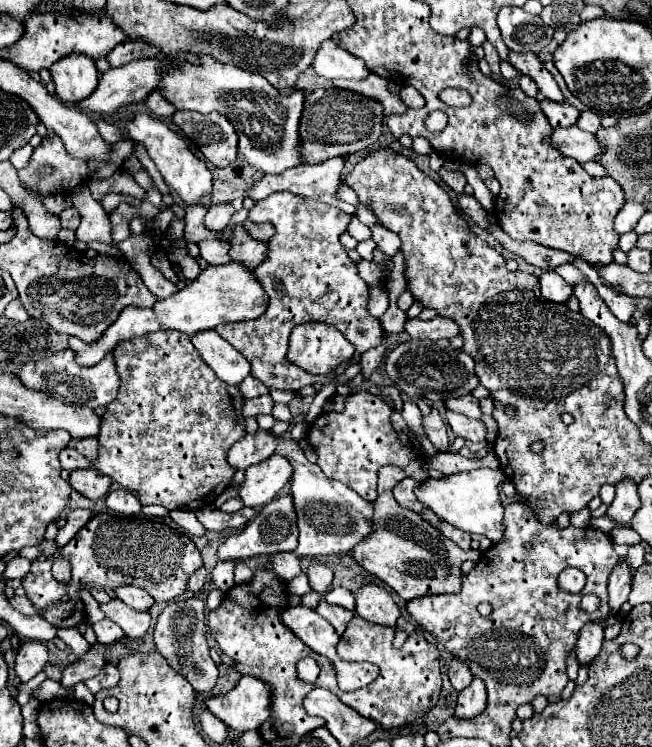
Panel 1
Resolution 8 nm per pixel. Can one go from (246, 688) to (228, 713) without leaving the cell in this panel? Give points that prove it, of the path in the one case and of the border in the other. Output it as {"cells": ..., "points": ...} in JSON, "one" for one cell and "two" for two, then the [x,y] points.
{"cells":"one","points":[[242,705]]}

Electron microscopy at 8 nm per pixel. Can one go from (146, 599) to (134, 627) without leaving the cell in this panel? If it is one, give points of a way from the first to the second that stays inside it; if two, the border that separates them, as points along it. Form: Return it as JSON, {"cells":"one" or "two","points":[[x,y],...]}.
{"cells":"two","points":[[116,599],[120,599],[134,610],[139,610],[140,612],[148,611]]}

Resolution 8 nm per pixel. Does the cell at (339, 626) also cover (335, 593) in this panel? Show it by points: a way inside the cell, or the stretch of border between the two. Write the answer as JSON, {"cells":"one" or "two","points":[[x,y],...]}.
{"cells":"two","points":[[325,599],[330,604],[341,606],[342,608],[349,610],[351,613],[355,613]]}

